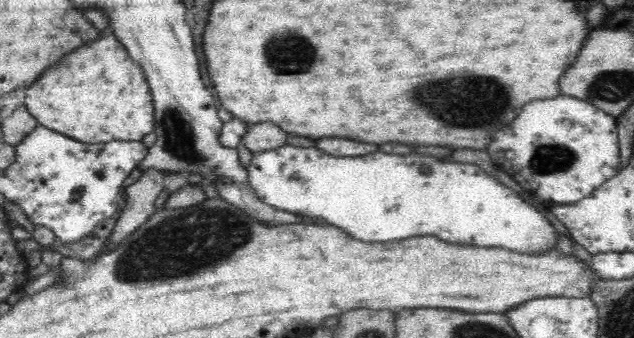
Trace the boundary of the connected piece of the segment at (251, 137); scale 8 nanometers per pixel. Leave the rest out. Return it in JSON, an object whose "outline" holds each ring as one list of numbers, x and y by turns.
{"outline":[[273,122,247,125,247,133,241,137,243,145,254,154,281,147,287,143,287,132]]}

